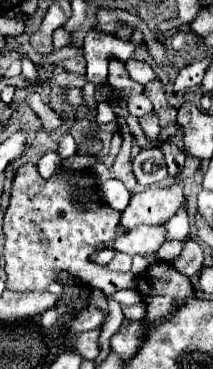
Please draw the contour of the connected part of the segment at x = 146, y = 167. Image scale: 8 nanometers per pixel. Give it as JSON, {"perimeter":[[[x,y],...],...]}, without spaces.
{"perimeter":[[[160,148],[140,150],[132,162],[132,170],[134,170],[138,184],[144,188],[158,184],[160,180],[164,180],[168,176],[166,174],[166,162],[164,162]]]}

